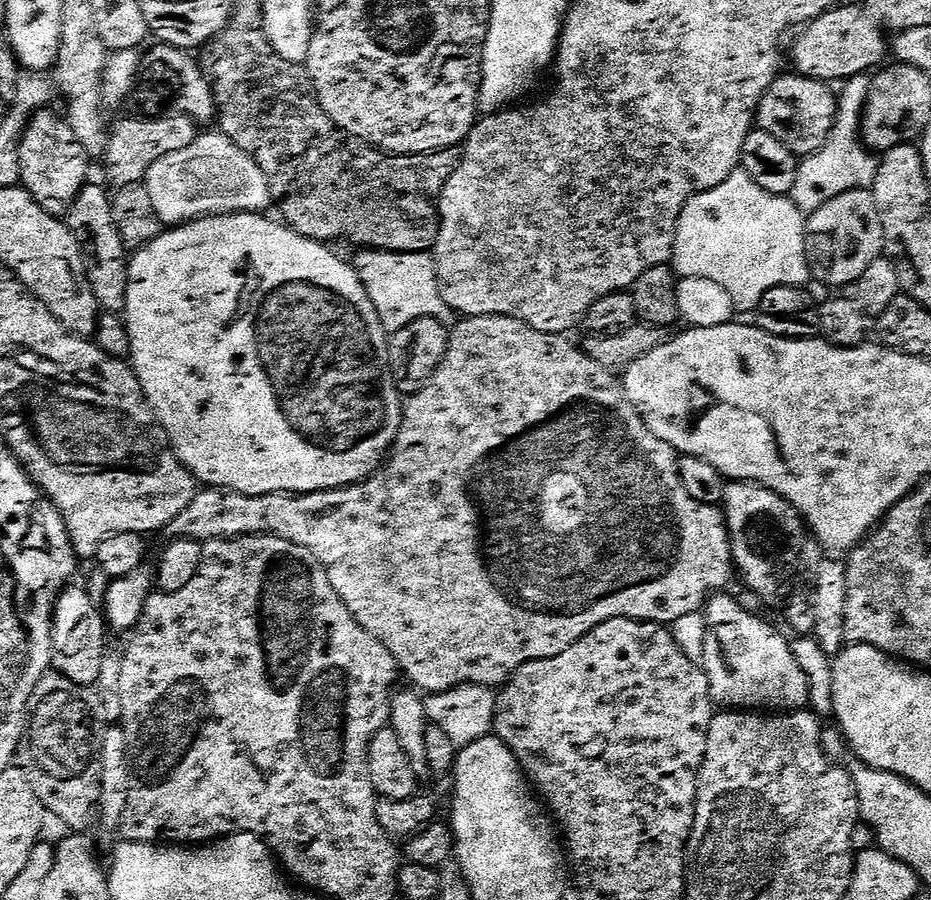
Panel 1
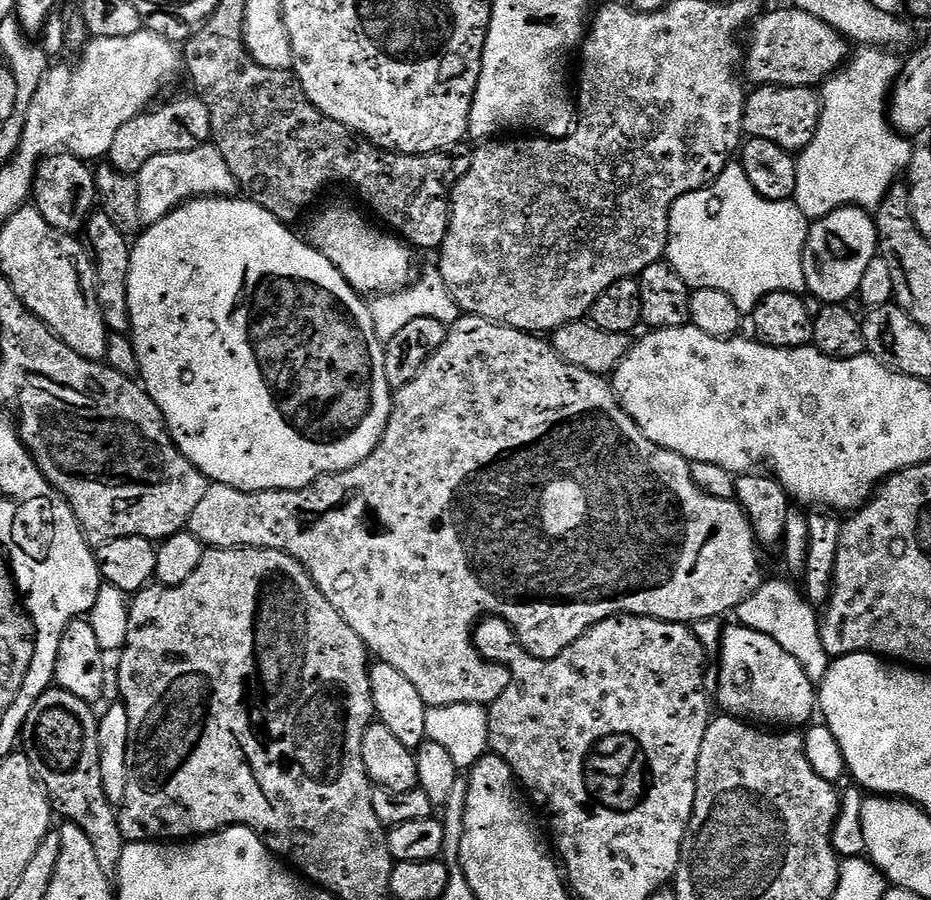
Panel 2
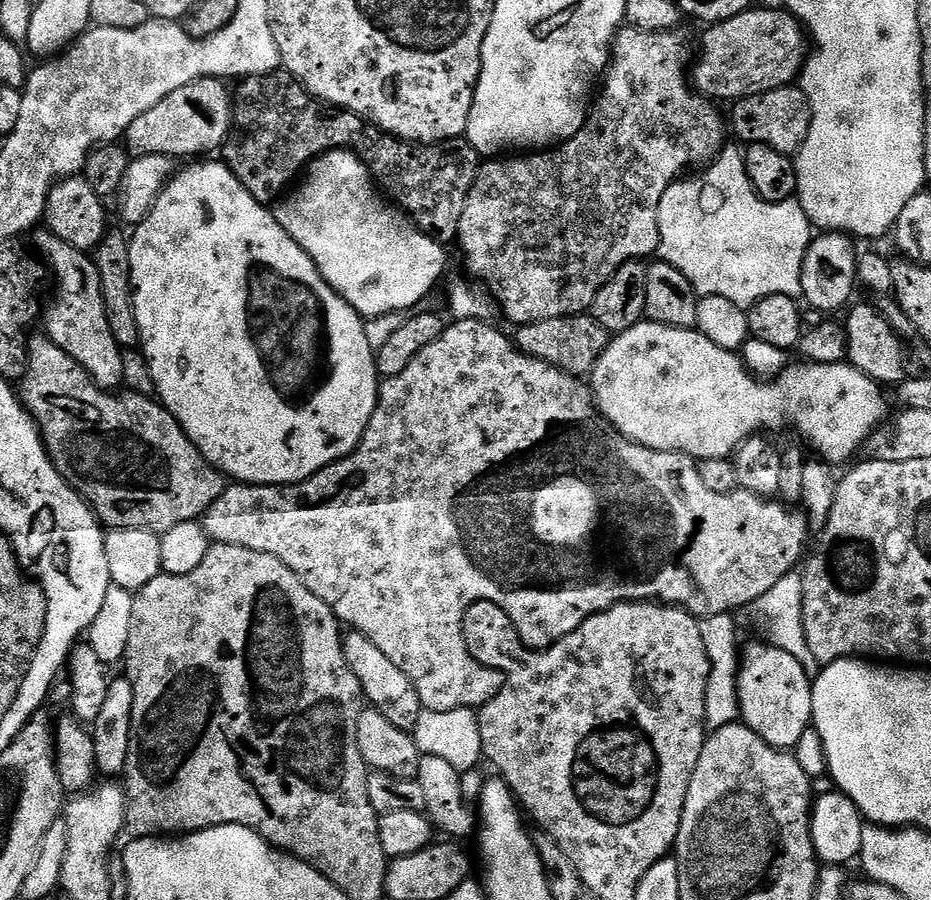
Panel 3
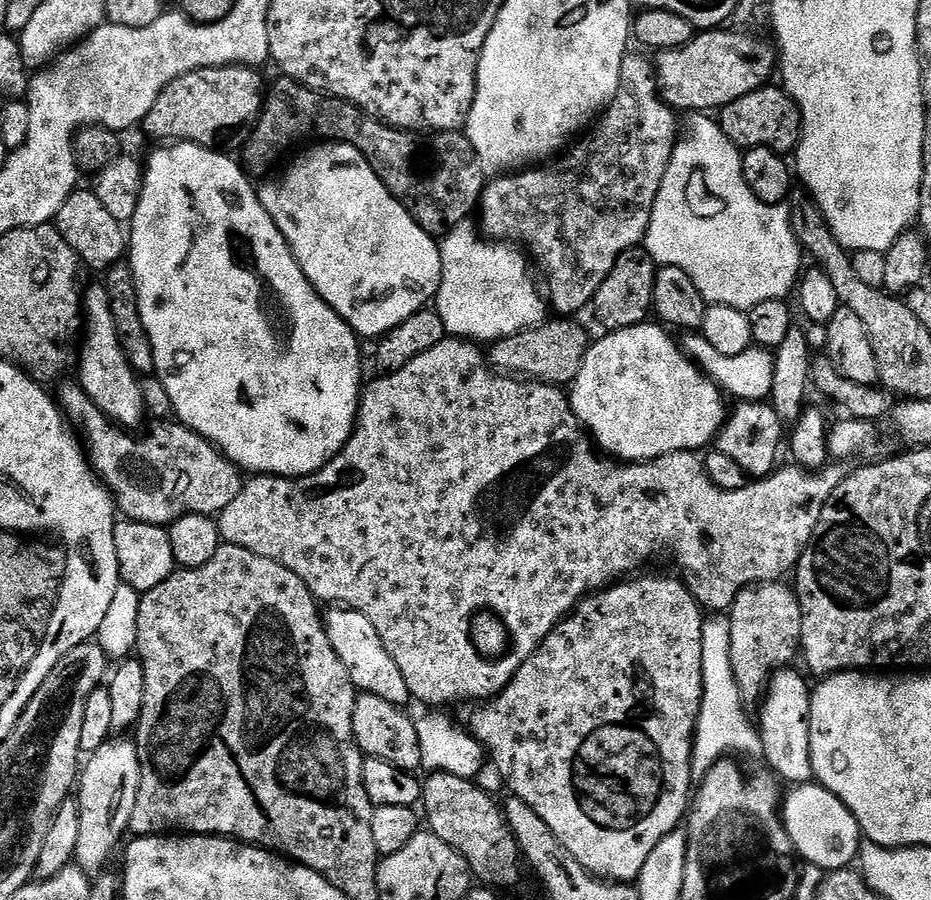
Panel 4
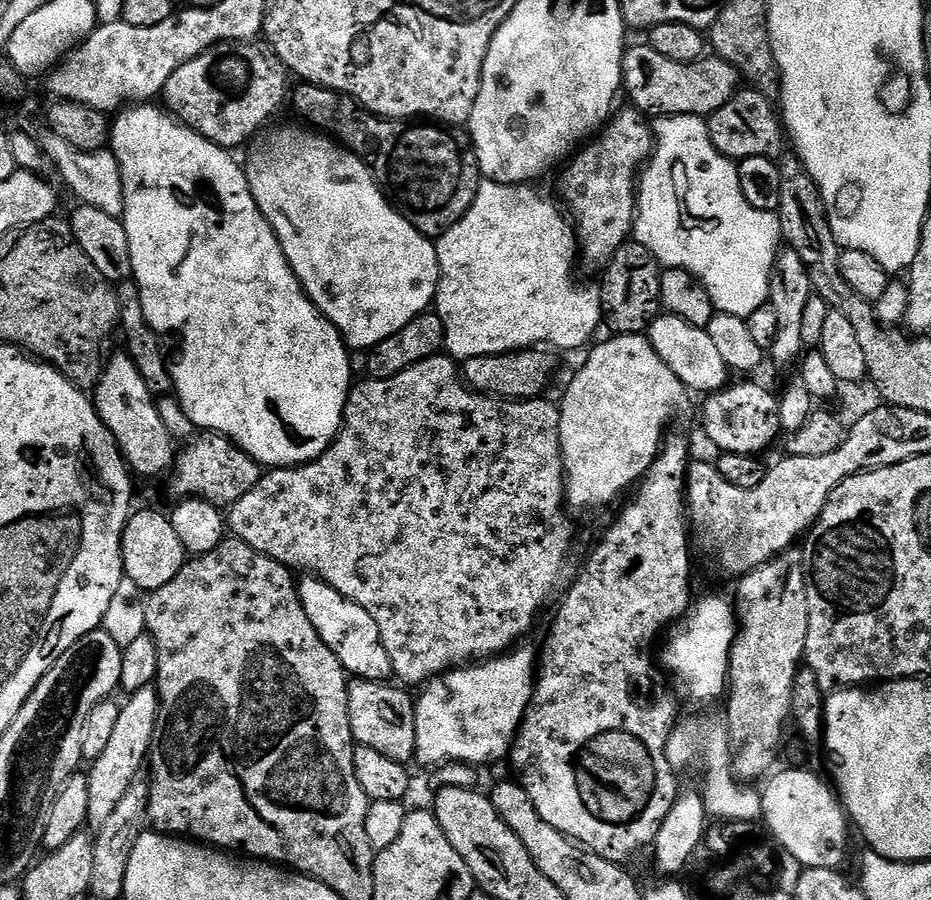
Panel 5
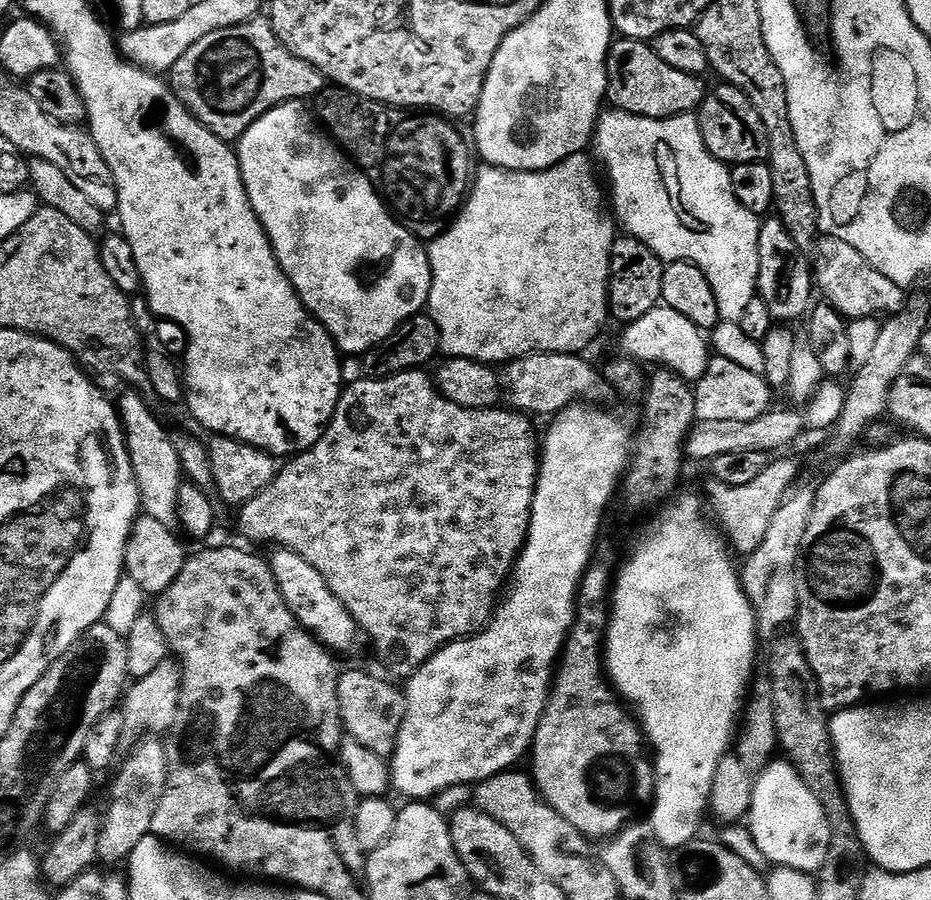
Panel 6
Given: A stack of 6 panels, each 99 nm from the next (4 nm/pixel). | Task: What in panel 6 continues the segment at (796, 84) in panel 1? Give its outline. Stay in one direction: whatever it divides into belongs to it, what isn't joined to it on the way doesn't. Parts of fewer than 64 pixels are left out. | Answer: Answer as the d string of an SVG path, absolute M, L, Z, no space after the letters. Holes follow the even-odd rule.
M721 83L719 87L713 92L711 89L705 95L698 109L700 133L706 150L715 160L720 160L729 166L767 161L766 126L762 126L762 118L758 118L758 110L754 110L750 98L746 98L746 94L742 94L742 90L726 83Z

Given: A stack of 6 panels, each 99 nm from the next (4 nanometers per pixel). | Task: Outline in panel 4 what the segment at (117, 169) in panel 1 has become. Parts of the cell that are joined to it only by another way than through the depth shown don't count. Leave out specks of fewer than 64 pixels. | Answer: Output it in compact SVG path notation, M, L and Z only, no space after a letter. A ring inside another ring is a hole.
M227 64L221 68L199 68L182 74L158 94L158 102L150 106L150 114L142 122L142 129L156 142L219 145L223 136L231 134L244 123L255 121L264 107L266 83L257 69L242 64Z

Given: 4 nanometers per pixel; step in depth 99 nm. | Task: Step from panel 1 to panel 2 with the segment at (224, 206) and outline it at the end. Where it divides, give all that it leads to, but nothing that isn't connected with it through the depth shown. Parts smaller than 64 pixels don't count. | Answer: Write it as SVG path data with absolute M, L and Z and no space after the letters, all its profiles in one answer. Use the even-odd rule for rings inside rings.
M212 142L200 144L194 150L158 154L158 158L150 158L150 162L142 166L142 170L136 176L136 181L138 182L138 212L141 225L144 226L158 223L162 218L166 218L166 214L170 214L189 200L199 200L206 196L232 198L238 192L237 180L230 166L226 164L226 158L222 158L222 154Z

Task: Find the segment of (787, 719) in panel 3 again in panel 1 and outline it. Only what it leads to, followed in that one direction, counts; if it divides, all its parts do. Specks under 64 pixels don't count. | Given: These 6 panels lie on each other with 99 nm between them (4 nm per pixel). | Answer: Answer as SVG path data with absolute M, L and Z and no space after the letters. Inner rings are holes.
M713 594L708 597L707 604L702 609L706 624L705 650L702 659L702 667L704 673L708 676L710 682L710 694L712 695L713 705L719 706L724 710L775 710L777 713L799 712L809 707L808 702L808 683L806 682L806 674L802 670L802 666L798 666L798 662L792 653L792 645L789 637L784 637L782 633L775 632L770 625L764 620L759 620L756 612L747 612L740 605L739 599L735 595L724 596L728 594Z

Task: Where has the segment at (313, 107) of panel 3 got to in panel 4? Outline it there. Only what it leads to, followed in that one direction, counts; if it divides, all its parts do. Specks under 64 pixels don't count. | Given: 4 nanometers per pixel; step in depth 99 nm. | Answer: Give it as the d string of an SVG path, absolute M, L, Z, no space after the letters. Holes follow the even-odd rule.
M280 78L273 88L271 85L267 89L264 107L251 128L252 133L244 144L242 164L253 177L267 177L276 159L287 148L311 136L320 135L328 142L355 144L378 178L382 178L390 189L393 198L407 206L418 226L434 238L447 236L461 222L469 219L477 211L480 195L484 192L485 170L463 131L434 132L421 135L418 139L417 133L411 130L385 126L369 118L355 104L318 94L297 80ZM312 108L323 108L320 120L312 120Z

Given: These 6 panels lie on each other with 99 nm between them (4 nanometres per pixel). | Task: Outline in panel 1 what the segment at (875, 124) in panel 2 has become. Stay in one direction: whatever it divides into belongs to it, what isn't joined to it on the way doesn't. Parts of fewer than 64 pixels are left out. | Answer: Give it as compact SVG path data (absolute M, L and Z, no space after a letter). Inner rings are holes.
M867 75L856 76L843 85L844 93L841 91L838 96L836 121L831 136L822 150L799 161L800 173L794 182L790 199L800 212L811 214L826 206L830 198L838 198L838 194L843 192L871 189L878 160L875 155L870 154L860 139L860 114L864 111L864 103L868 97L868 81Z

